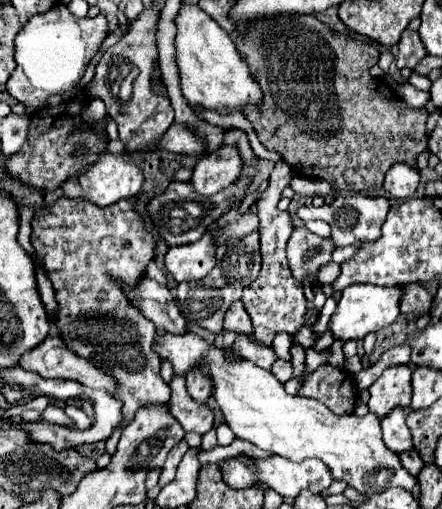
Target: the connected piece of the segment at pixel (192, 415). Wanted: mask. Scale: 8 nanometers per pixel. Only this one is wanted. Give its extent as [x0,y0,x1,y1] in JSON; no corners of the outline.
[168,377,214,433]

